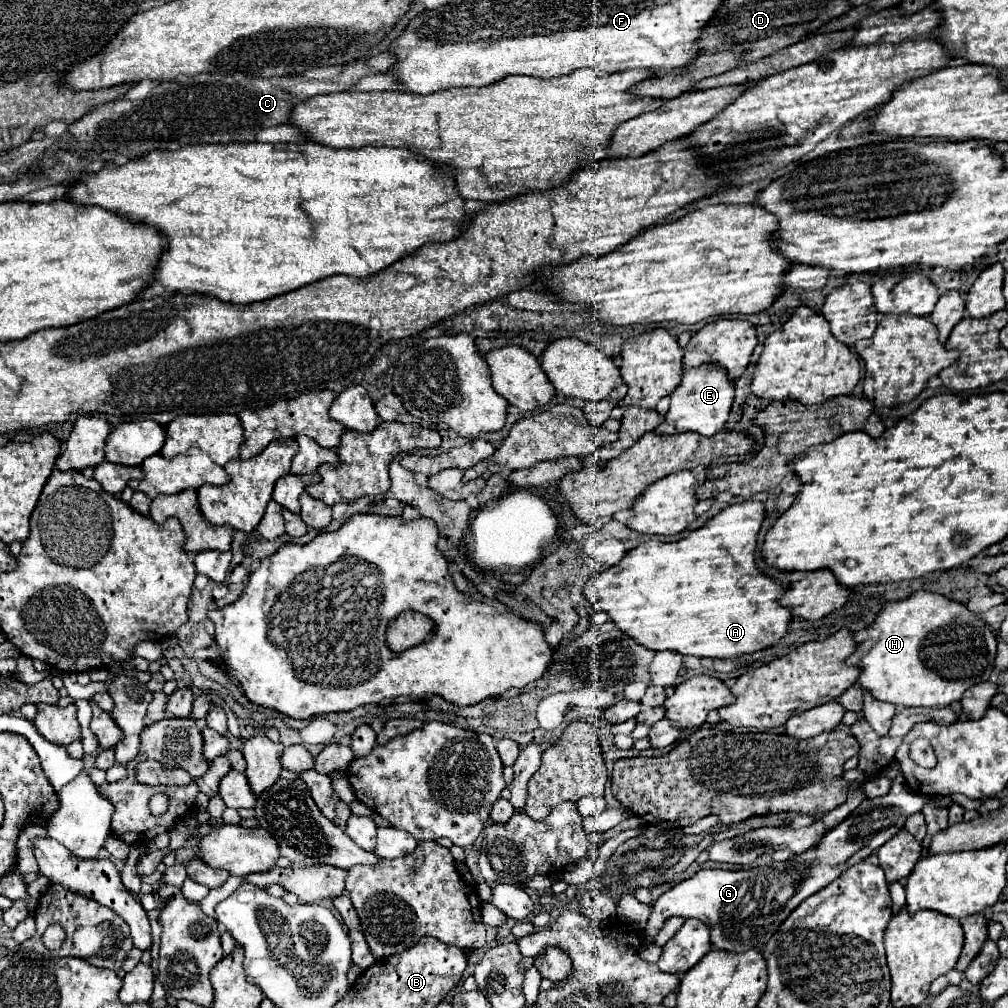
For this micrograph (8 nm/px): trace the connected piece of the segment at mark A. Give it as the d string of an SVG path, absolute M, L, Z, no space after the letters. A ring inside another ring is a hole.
M748 500L730 504L708 520L708 524L692 530L688 538L678 542L648 540L632 548L620 564L590 578L584 594L592 604L604 610L622 632L656 652L674 650L698 658L738 658L778 644L792 622L792 614L790 608L780 604L778 592L766 594L766 576L760 572L754 558L758 526L764 518L766 508L762 502Z

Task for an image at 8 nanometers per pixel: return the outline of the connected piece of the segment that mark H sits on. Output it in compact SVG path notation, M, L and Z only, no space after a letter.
M914 592L910 598L888 602L884 606L870 626L870 638L858 646L858 650L848 658L848 664L860 668L860 686L882 702L896 706L946 708L952 702L958 702L970 686L990 678L994 670L996 644L998 640L994 630L964 604L934 592Z

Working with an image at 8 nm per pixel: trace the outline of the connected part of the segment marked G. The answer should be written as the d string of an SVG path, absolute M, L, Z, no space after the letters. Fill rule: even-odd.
M894 760L894 768L896 778L892 780L890 794L884 794L882 798L866 798L856 808L856 816L848 816L832 830L826 830L818 844L804 854L792 856L778 866L770 864L752 870L700 870L692 878L674 884L654 902L646 934L652 938L666 918L682 916L698 918L710 928L712 948L728 952L764 948L778 926L802 900L828 886L850 866L866 860L898 830L902 830L906 816L922 810L926 798L922 794L914 794L906 786L898 760Z

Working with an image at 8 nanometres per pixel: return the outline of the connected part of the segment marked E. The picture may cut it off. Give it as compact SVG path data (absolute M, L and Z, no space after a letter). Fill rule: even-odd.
M696 366L684 370L680 384L670 394L670 410L664 416L664 422L658 426L658 434L676 434L676 432L698 432L702 436L712 436L720 432L728 420L732 400L734 400L734 382L722 370L722 366Z

